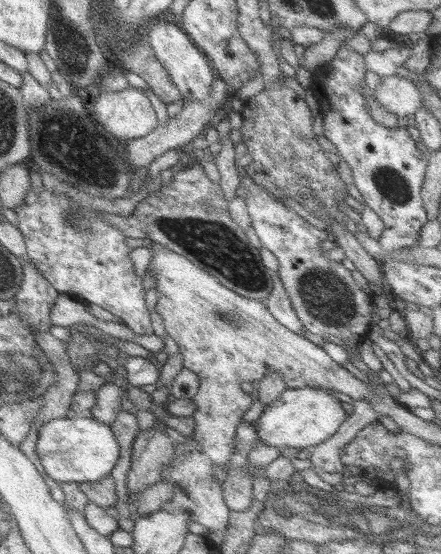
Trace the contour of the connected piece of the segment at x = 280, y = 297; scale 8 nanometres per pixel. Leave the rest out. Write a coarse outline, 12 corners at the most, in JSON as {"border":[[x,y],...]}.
{"border":[[274,273],[266,310],[282,327],[302,336],[298,317]]}

